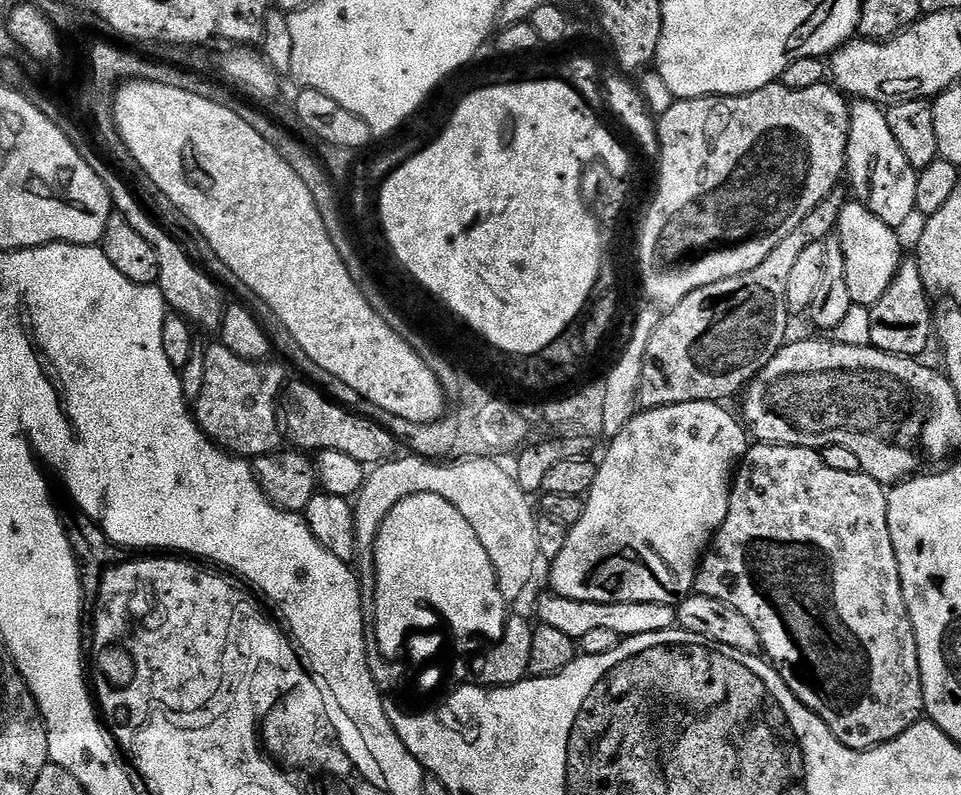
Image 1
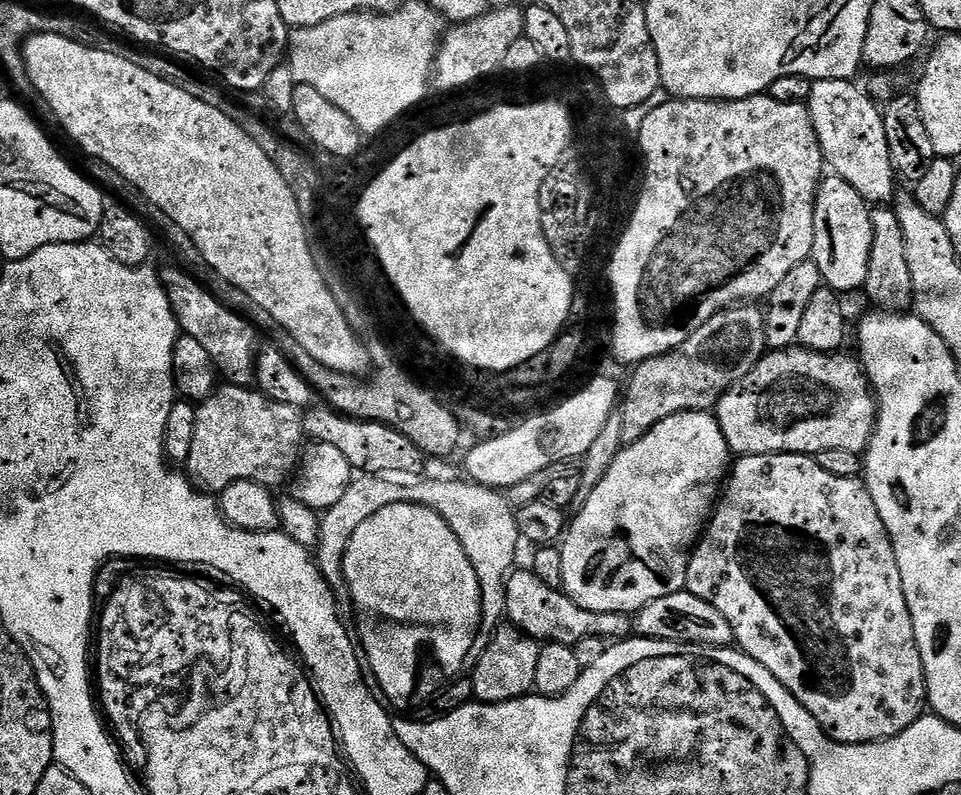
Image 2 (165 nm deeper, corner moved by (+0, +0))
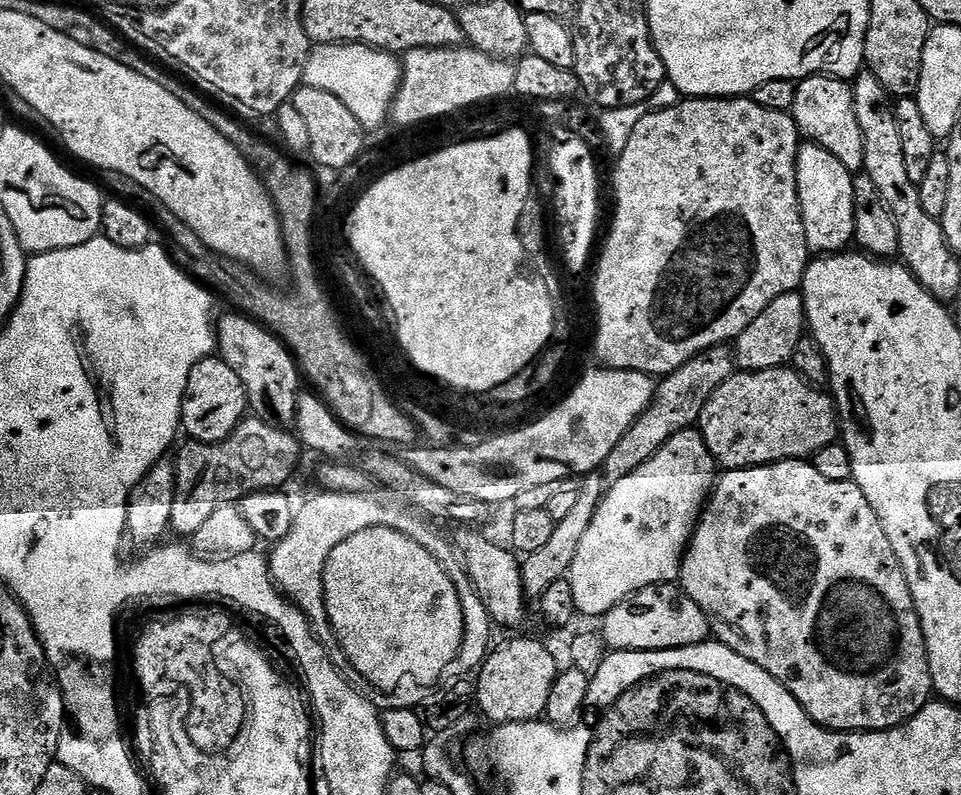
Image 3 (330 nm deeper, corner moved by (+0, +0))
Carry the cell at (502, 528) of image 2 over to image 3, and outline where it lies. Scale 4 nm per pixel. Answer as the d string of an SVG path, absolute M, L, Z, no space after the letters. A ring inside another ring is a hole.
M317 491L317 496L312 496L304 505L296 508L294 526L290 526L290 534L279 540L271 549L270 571L272 581L276 583L277 589L288 597L291 603L295 604L308 623L312 626L312 633L316 635L316 641L326 650L330 662L334 662L334 670L346 678L346 682L357 686L362 682L362 674L350 666L350 658L344 656L340 649L338 638L330 626L330 618L326 614L324 605L324 571L326 570L326 558L334 551L338 542L346 542L358 530L370 530L371 528L389 528L406 534L418 546L430 550L434 558L446 570L446 574L452 576L454 586L458 590L458 598L462 602L463 638L459 654L453 662L442 670L441 683L450 684L462 679L470 672L475 673L492 648L492 631L494 625L490 619L486 606L482 606L482 598L478 598L478 590L470 578L470 574L462 570L462 561L454 547L453 541L448 540L439 532L435 523L429 522L423 515L401 506L399 503L383 504L380 500L372 500L371 495L358 496L356 494L342 494L341 492Z

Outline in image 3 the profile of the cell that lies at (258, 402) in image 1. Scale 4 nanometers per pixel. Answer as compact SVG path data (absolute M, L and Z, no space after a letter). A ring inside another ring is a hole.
M245 418L225 440L217 444L185 443L185 448L174 456L176 466L176 493L174 494L174 514L172 515L173 533L191 538L201 529L210 514L223 504L235 505L243 496L255 492L270 492L283 489L284 483L296 472L300 464L302 445L291 431L276 428L265 420Z

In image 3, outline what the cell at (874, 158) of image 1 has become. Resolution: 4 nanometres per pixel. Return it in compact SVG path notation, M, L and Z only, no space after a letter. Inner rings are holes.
M823 74L799 81L790 115L796 120L805 141L822 146L822 150L830 150L848 172L863 173L866 146L862 142L862 126L858 126L858 118L854 115L854 94L849 81Z

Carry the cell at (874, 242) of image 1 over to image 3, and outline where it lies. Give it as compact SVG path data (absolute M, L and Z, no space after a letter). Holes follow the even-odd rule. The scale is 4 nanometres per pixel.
M811 142L800 145L796 159L798 202L802 226L806 230L809 253L839 254L853 243L854 234L854 176L822 146Z

